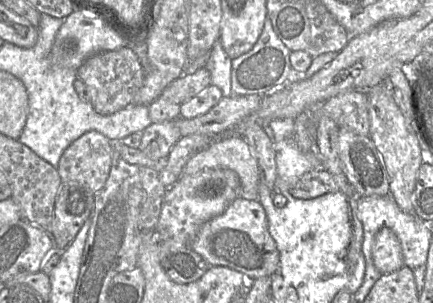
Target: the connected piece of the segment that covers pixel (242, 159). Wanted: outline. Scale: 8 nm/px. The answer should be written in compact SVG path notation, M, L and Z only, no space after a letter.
M231 134L215 139L207 148L195 154L184 166L183 175L193 175L204 169L233 170L240 181L240 198L258 200L259 166L246 140Z

